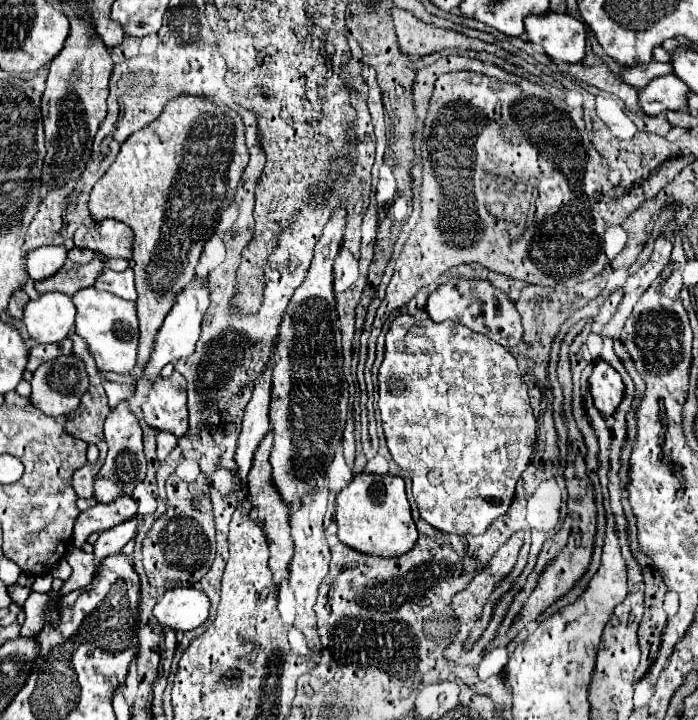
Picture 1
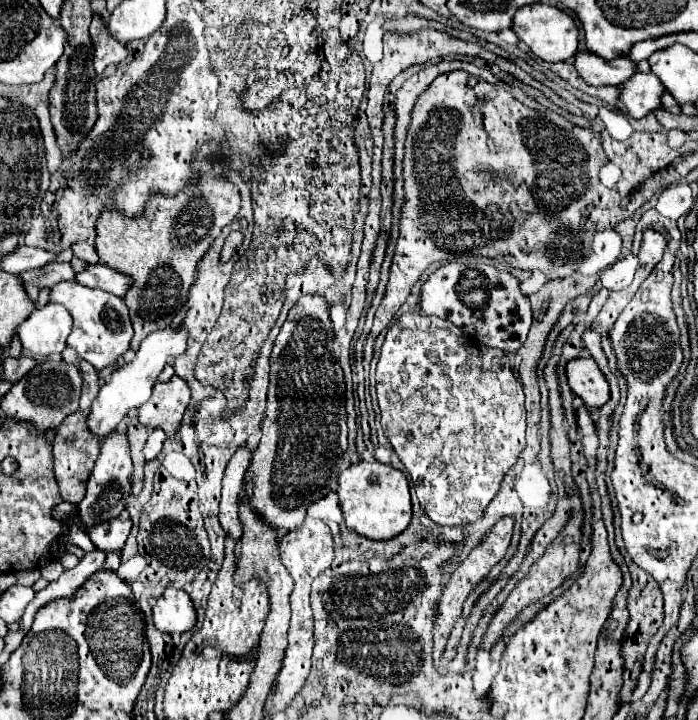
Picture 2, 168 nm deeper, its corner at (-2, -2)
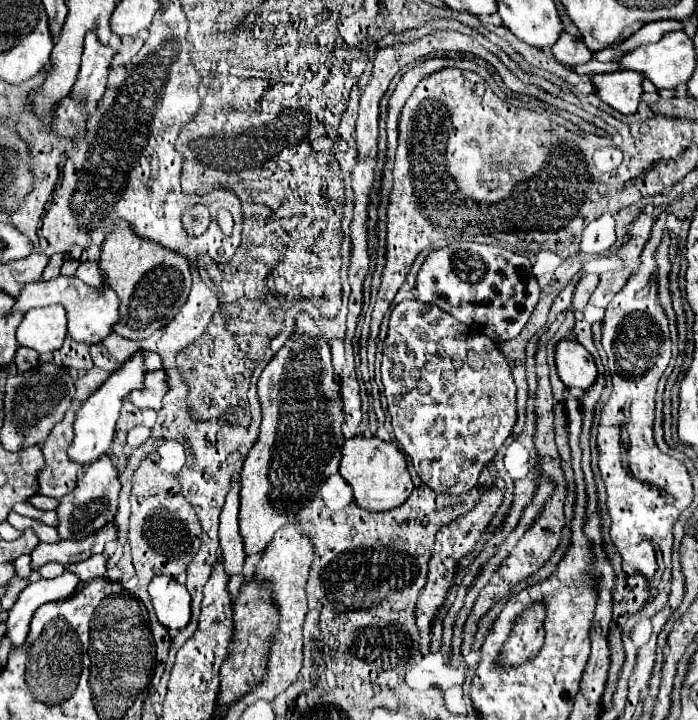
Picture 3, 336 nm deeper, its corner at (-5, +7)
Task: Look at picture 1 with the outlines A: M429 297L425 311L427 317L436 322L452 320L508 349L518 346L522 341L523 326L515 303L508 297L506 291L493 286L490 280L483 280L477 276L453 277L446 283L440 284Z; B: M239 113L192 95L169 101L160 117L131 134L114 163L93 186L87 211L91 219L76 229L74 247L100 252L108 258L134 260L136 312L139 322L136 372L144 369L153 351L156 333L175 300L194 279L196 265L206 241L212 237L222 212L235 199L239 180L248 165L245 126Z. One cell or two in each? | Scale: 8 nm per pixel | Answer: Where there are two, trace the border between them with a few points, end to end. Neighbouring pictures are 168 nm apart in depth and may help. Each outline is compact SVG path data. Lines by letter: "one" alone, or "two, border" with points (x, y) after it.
A: one
B: two, border (90, 220), (99, 222), (112, 218), (125, 223), (132, 232), (131, 258)

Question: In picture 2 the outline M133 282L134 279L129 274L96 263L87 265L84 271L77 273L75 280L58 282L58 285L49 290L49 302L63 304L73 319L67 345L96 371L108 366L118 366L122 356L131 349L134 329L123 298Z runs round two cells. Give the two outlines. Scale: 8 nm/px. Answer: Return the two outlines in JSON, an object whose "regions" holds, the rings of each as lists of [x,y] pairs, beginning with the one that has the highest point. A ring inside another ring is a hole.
{"regions":[[[[102,263],[87,265],[84,271],[77,273],[75,280],[82,286],[104,290],[120,298],[126,296],[134,282],[129,274],[118,272]]],[[[76,280],[58,282],[50,291],[50,301],[63,304],[73,319],[73,328],[67,345],[73,348],[80,359],[90,363],[96,371],[108,366],[118,366],[122,356],[131,349],[134,329],[129,309],[123,298],[104,290],[82,286]]]]}

